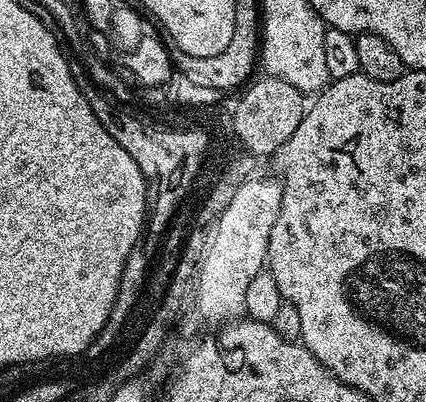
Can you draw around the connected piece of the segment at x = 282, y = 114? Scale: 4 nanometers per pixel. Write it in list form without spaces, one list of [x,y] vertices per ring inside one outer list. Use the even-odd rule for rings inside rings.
[[[264,75],[260,79],[263,85],[253,80],[247,86],[248,89],[248,109],[238,109],[232,111],[230,115],[231,132],[235,140],[240,140],[239,144],[247,152],[260,159],[271,158],[273,153],[298,131],[298,123],[302,123],[304,110],[306,108],[305,94],[298,91],[298,87],[292,87],[290,83],[282,83],[282,79]]]

